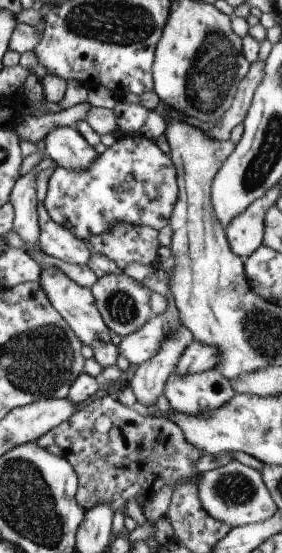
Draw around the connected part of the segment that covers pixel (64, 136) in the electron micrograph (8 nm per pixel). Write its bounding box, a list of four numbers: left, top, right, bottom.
[44,127,99,170]

